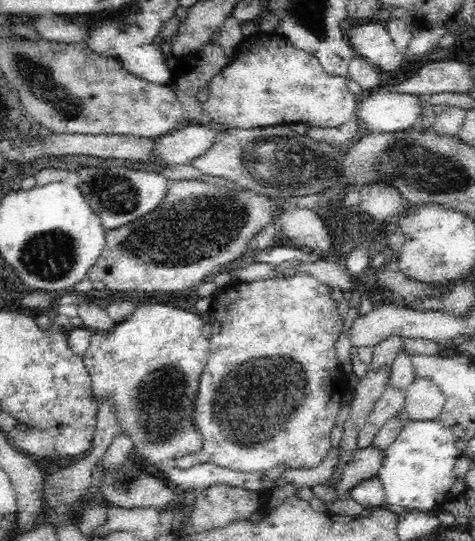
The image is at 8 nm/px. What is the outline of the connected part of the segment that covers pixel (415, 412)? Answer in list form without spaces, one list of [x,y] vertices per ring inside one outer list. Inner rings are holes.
[[[417,378],[407,388],[405,408],[401,412],[415,422],[437,420],[445,408],[445,402],[445,394],[429,378]]]

